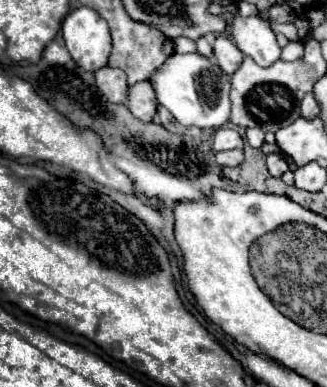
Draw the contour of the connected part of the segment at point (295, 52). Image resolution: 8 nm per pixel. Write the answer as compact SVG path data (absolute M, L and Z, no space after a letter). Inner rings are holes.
M298 40L288 42L288 44L282 48L282 60L286 60L286 62L300 60L300 58L302 58L302 54L304 54L304 46L302 46Z

